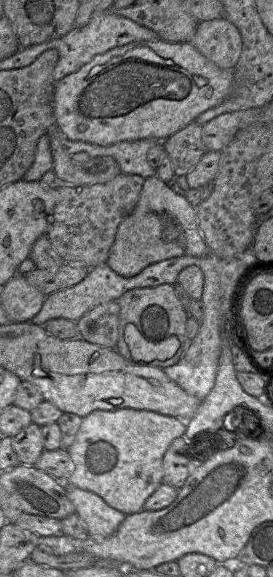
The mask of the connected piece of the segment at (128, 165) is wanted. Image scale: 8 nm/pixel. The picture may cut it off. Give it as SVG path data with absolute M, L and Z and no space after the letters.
M63 136L63 145L69 155L77 152L86 152L91 158L99 156L111 156L118 163L121 173L140 175L143 178L156 175L147 160L148 150L164 140L151 138L122 141L108 146L100 146L83 141L73 141Z

